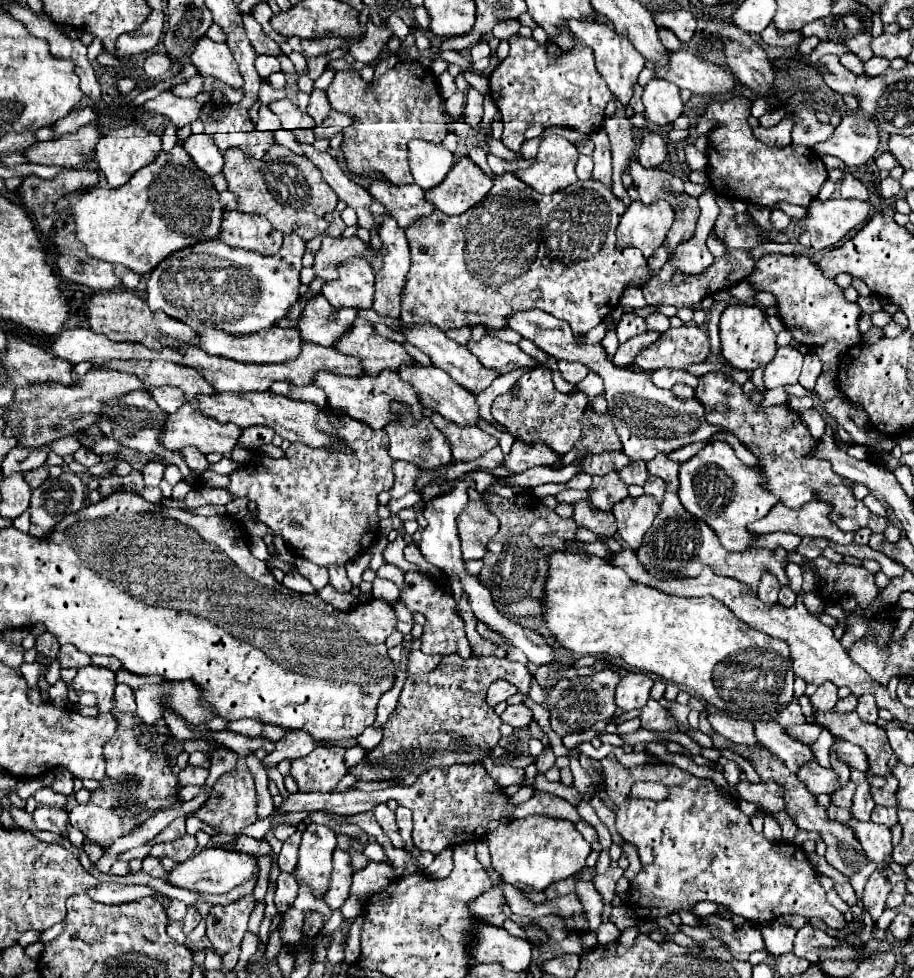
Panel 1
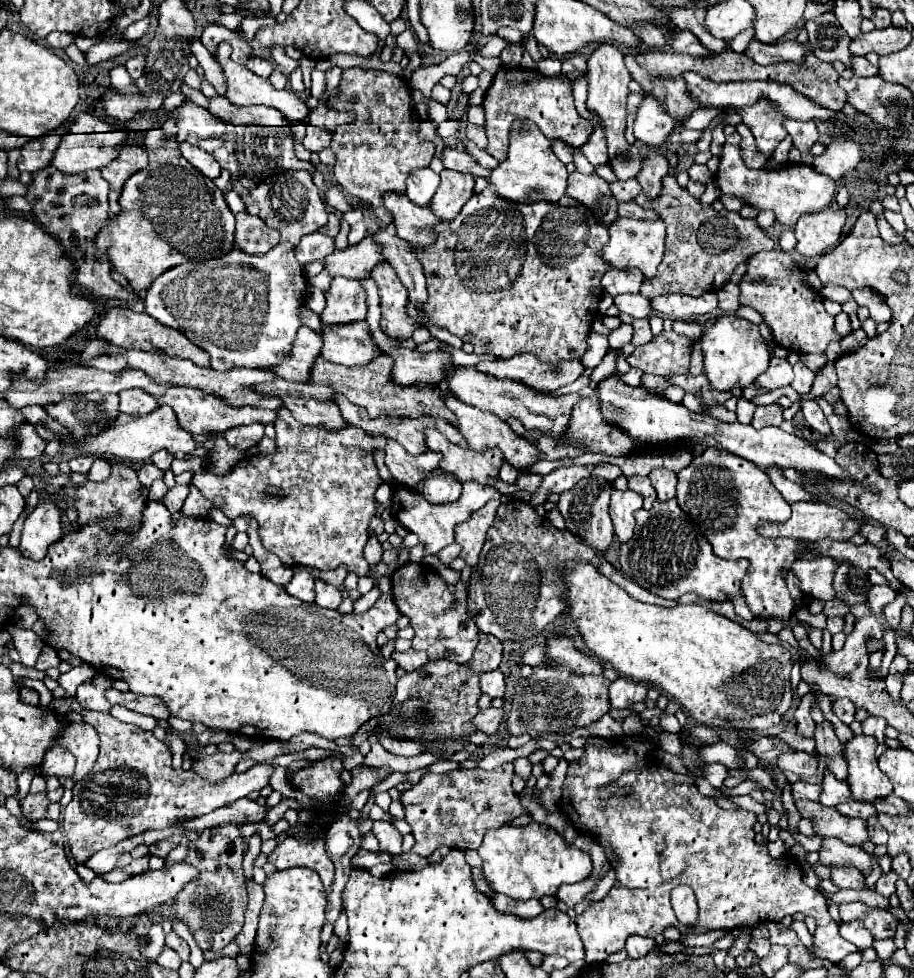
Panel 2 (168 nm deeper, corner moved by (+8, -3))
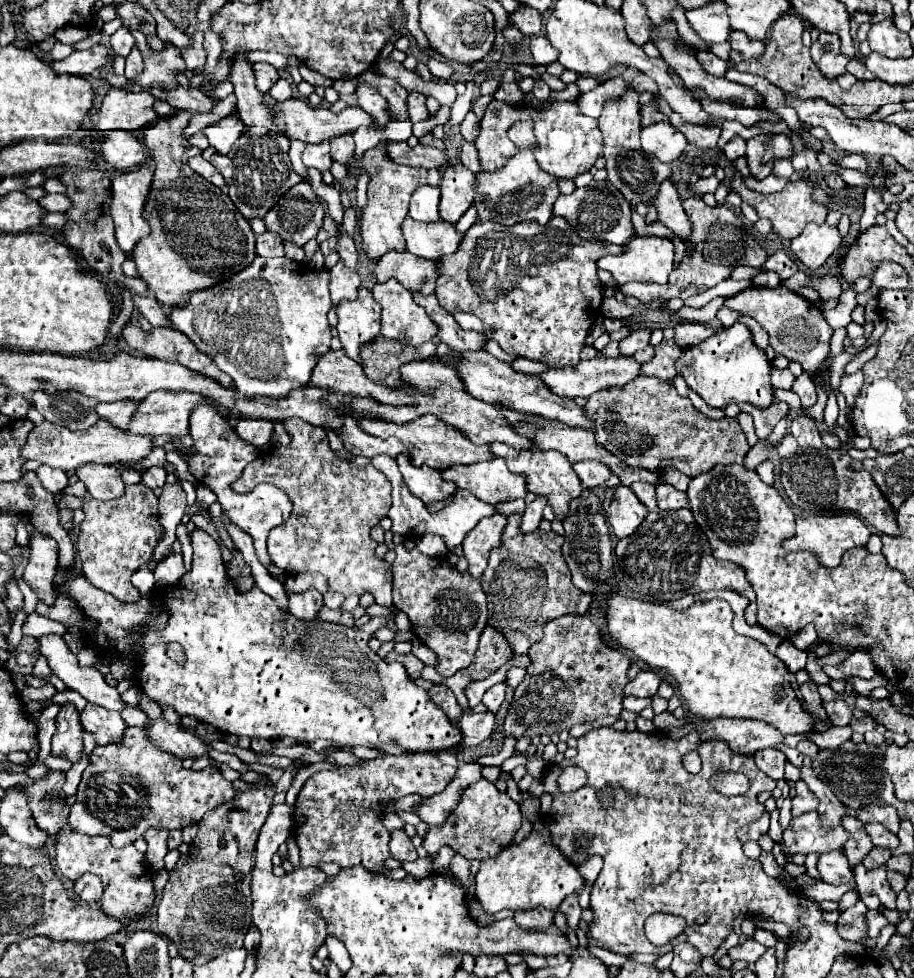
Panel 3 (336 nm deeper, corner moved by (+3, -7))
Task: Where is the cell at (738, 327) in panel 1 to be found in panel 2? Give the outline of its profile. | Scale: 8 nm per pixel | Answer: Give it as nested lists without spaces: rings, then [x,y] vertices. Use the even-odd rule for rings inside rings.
[[[737,315],[717,317],[715,325],[701,339],[701,345],[705,359],[703,375],[709,379],[715,391],[729,391],[731,387],[741,387],[741,389],[749,387],[757,379],[757,375],[765,371],[771,359],[767,351],[767,343],[759,333],[759,327]]]

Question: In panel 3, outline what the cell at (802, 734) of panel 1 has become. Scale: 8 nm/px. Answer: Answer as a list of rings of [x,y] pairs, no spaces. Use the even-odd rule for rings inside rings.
[[[772,748],[764,749],[756,751],[752,757],[754,757],[758,769],[768,773],[773,780],[778,781],[785,778],[784,769],[787,758],[781,751]]]

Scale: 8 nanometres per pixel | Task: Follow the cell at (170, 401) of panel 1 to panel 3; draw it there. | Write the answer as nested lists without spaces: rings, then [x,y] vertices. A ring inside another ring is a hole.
[[[116,401],[116,403],[98,403],[94,411],[100,415],[100,419],[108,419],[120,429],[126,429],[136,409],[138,409],[138,403],[134,401]]]

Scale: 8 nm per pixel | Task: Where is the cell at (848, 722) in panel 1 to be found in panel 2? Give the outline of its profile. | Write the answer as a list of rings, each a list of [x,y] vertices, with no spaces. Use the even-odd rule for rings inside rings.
[[[855,735],[845,743],[845,759],[849,761],[849,787],[851,787],[851,797],[861,799],[861,801],[875,801],[879,797],[887,797],[893,793],[891,783],[883,771],[877,767],[877,757],[875,757],[875,749],[877,749],[878,741],[873,736]]]

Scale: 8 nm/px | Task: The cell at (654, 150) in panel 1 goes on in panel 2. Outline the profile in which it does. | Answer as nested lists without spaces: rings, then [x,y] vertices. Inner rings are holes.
[[[649,149],[649,153],[641,161],[641,175],[637,175],[637,181],[647,197],[653,199],[659,195],[661,179],[667,175],[667,169],[669,169],[669,161],[665,159],[665,155]]]

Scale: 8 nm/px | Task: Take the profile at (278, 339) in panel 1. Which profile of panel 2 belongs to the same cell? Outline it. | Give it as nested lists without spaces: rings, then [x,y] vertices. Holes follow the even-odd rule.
[[[301,327],[293,341],[293,351],[281,359],[277,367],[269,367],[275,375],[287,381],[305,381],[309,379],[309,371],[313,361],[319,357],[321,337],[309,327]]]

